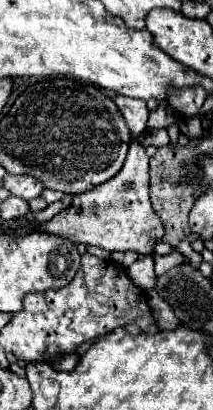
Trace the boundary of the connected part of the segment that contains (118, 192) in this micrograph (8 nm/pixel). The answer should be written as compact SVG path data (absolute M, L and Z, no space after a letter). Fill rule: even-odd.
M130 143L126 163L124 163L122 171L114 179L110 179L110 183L102 183L100 187L94 187L88 193L76 195L72 207L64 209L54 219L40 225L40 229L48 231L48 233L62 235L62 237L70 237L70 241L74 241L74 243L96 245L96 247L102 247L108 251L134 251L134 253L142 253L142 255L152 255L154 245L160 243L164 237L164 227L162 227L162 221L158 219L158 215L154 213L154 209L150 205L148 181L150 181L148 179L148 155L144 153L144 147L140 147L138 143Z

